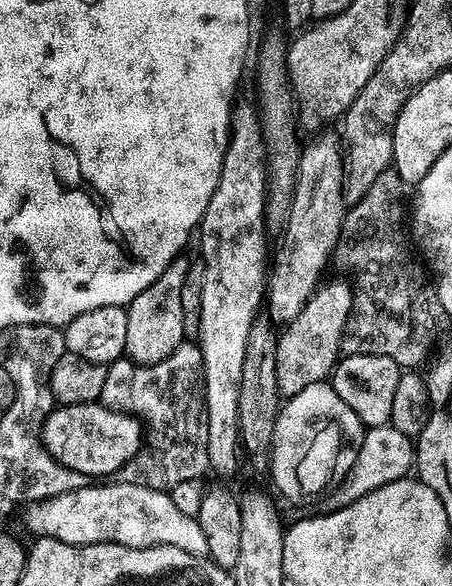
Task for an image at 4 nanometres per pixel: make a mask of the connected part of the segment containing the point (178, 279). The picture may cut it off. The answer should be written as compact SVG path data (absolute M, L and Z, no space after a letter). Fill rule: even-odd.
M179 257L171 261L168 269L148 285L126 307L128 341L125 354L137 363L160 362L187 338L184 333L184 308L180 305L180 289L186 280L191 260Z

